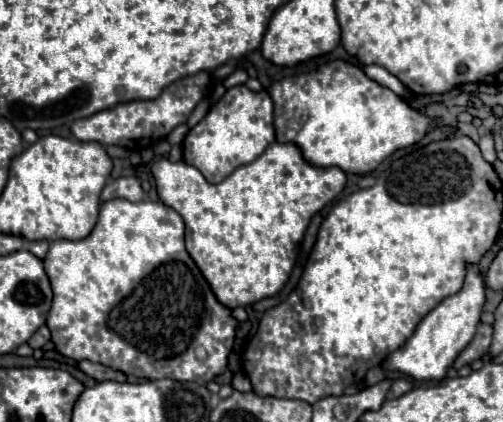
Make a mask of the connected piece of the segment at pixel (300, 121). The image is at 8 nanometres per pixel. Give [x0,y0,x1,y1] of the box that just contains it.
[268,61,430,175]

